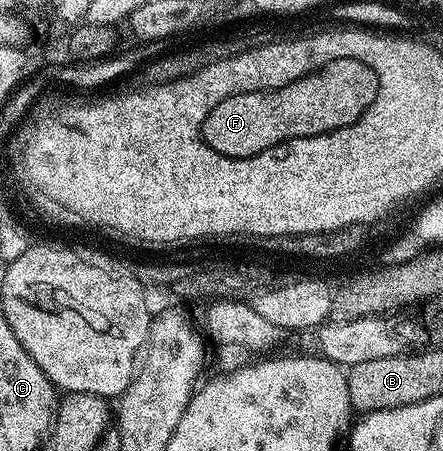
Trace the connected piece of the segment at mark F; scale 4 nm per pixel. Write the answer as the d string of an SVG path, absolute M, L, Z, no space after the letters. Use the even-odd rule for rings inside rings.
M351 58L329 60L322 68L316 68L303 78L287 86L268 88L266 92L240 92L231 98L223 98L207 114L201 127L201 137L205 144L227 158L251 158L276 144L282 144L295 138L322 136L340 128L351 126L368 110L374 97L377 96L377 76L363 62Z

